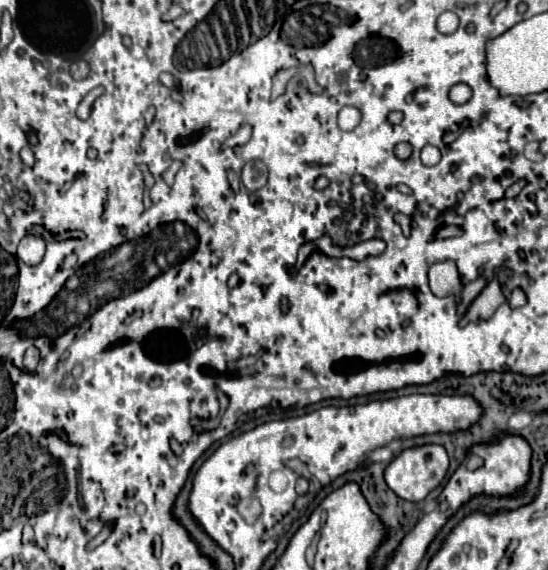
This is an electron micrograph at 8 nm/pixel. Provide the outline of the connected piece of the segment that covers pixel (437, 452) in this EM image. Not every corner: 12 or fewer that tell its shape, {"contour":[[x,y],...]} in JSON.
{"contour":[[439,444],[403,450],[385,482],[403,500],[423,500],[445,478]]}

